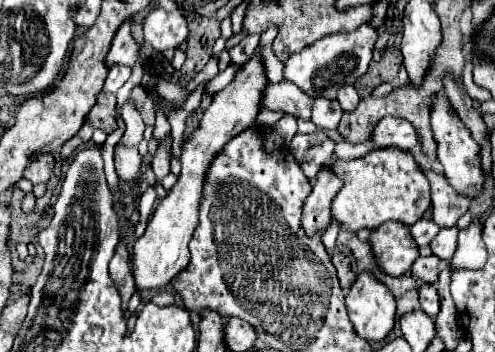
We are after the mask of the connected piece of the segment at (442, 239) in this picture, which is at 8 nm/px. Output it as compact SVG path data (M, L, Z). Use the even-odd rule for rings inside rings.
M458 226L454 228L442 228L438 232L438 236L430 242L432 254L436 254L442 260L450 260L454 256L454 250L458 246Z

